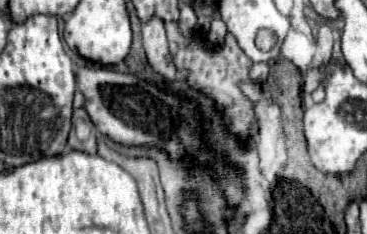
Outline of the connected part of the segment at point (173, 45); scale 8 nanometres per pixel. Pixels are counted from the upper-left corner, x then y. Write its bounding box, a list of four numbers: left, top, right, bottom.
[165,21,257,139]

